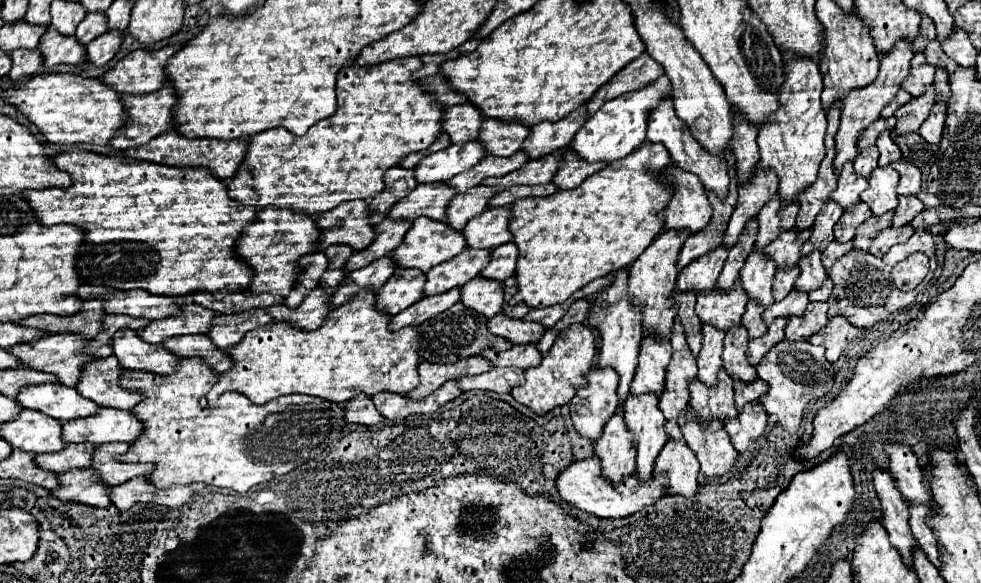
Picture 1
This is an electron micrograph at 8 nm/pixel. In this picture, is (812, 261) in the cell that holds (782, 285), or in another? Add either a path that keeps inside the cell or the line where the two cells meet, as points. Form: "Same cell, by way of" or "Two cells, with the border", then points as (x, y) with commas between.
Two cells, with the border (795, 288), (795, 281), (797, 280), (797, 277), (799, 277), (800, 273), (800, 267), (798, 265)

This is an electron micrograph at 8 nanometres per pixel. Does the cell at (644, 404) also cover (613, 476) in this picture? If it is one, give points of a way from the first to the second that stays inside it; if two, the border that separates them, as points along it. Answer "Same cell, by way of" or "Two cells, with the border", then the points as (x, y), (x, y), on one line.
Two cells, with the border (622, 415), (624, 417), (629, 433), (632, 433), (634, 435), (634, 442), (636, 445), (636, 474)

